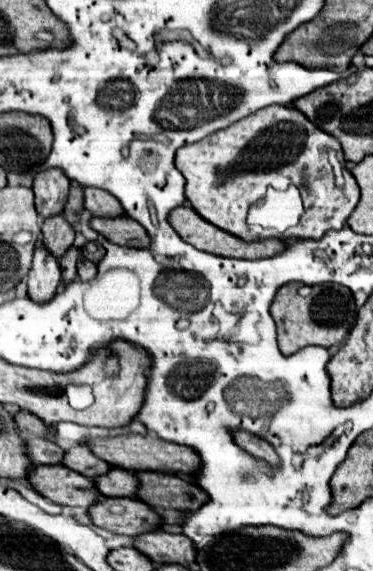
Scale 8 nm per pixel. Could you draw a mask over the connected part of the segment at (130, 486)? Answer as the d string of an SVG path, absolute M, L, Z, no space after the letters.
M113 468L105 476L97 476L95 486L105 497L133 497L137 494L137 474Z

